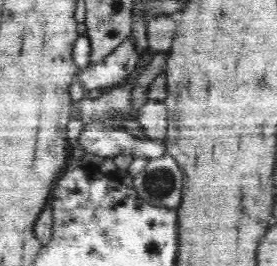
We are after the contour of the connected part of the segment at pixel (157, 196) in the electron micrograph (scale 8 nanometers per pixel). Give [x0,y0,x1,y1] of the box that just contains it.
[133,154,184,209]

